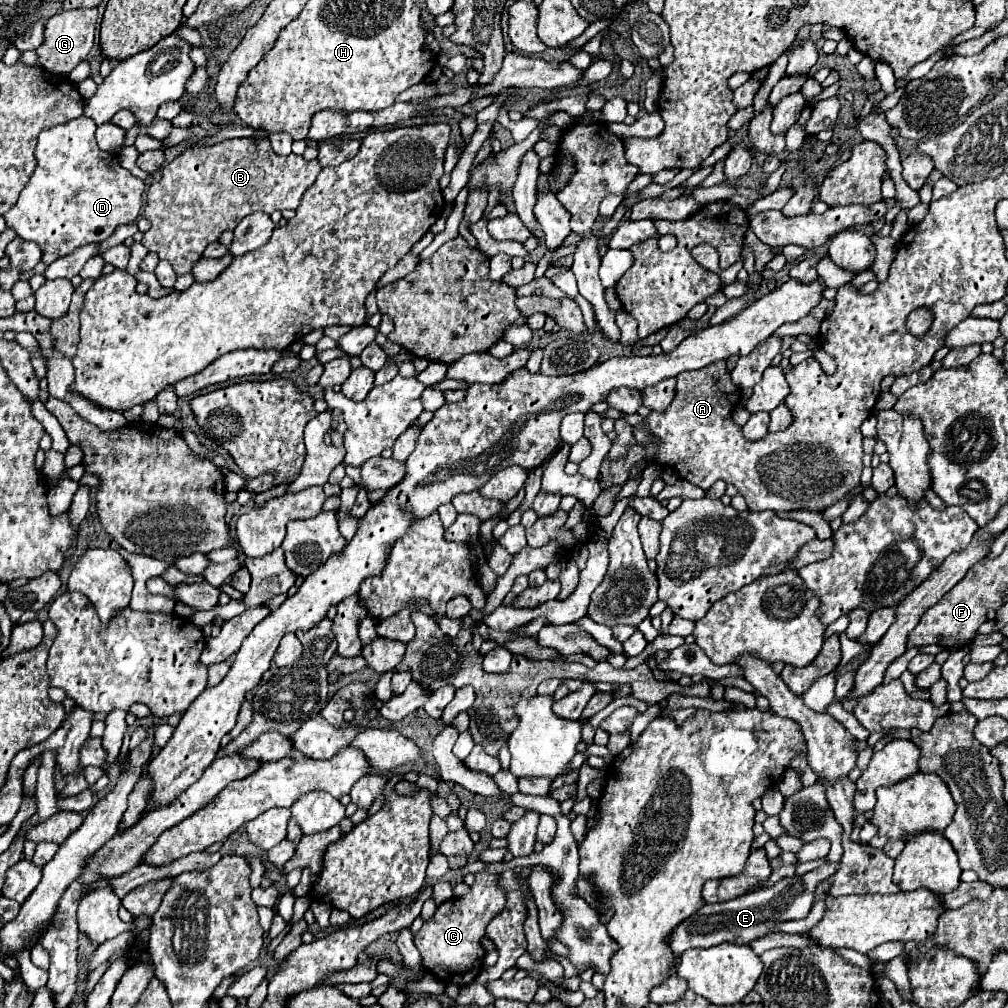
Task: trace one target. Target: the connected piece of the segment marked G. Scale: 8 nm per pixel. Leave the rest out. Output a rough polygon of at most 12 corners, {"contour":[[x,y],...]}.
{"contour":[[98,10],[46,22],[40,64],[68,76],[92,50]]}

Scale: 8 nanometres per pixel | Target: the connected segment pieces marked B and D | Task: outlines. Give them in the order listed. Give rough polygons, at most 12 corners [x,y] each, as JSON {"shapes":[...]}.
{"shapes":[[[268,140],[186,146],[142,244],[178,276],[252,212],[296,210],[322,168]],[[86,116],[38,136],[4,216],[46,266],[140,214]]]}

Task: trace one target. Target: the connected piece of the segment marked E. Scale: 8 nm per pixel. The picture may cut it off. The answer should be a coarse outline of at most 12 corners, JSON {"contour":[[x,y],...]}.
{"contour":[[824,864],[770,890],[704,904],[668,936],[674,954],[750,944],[804,918]]}

